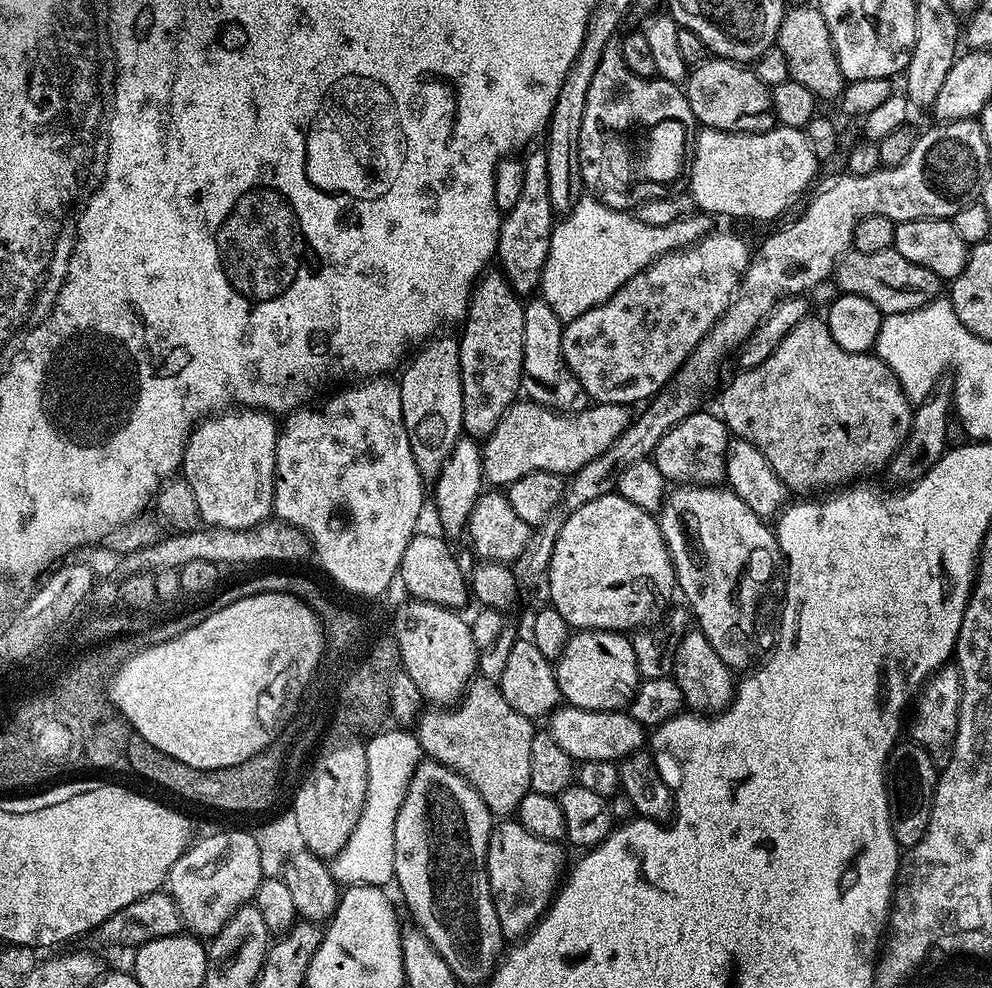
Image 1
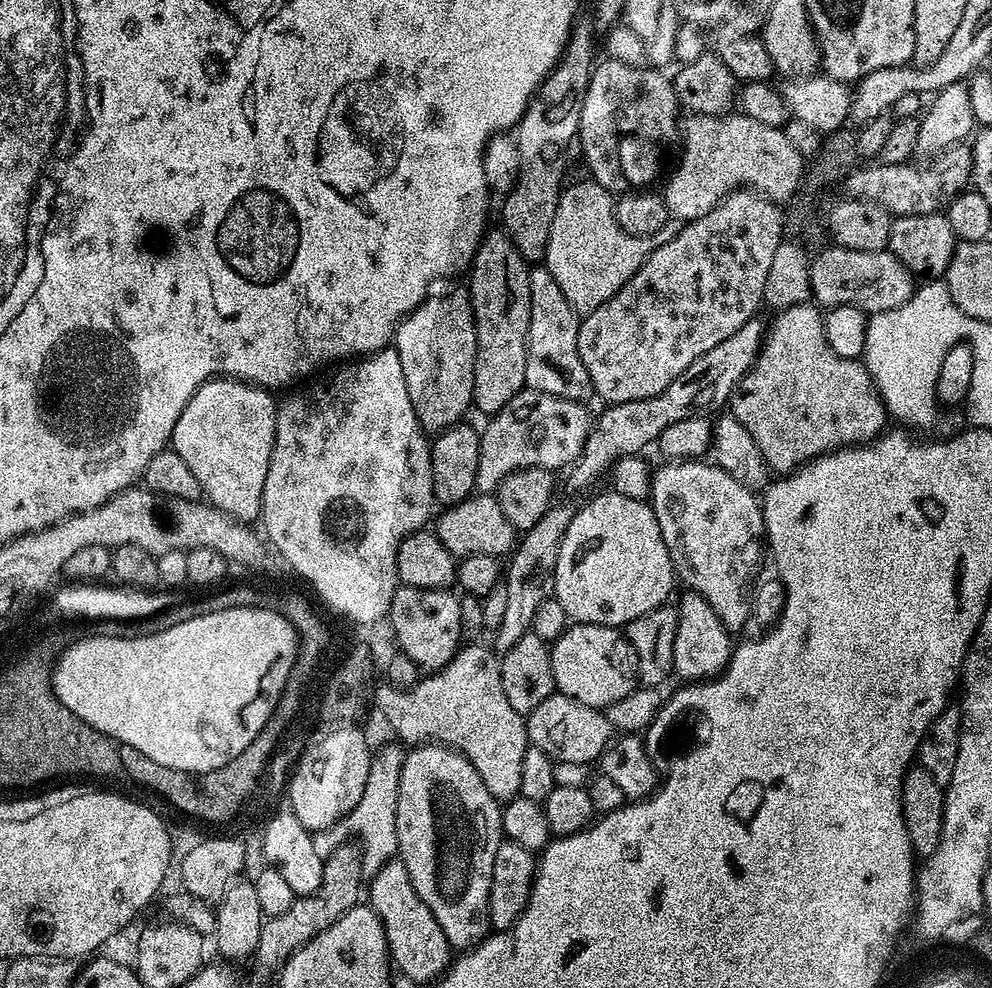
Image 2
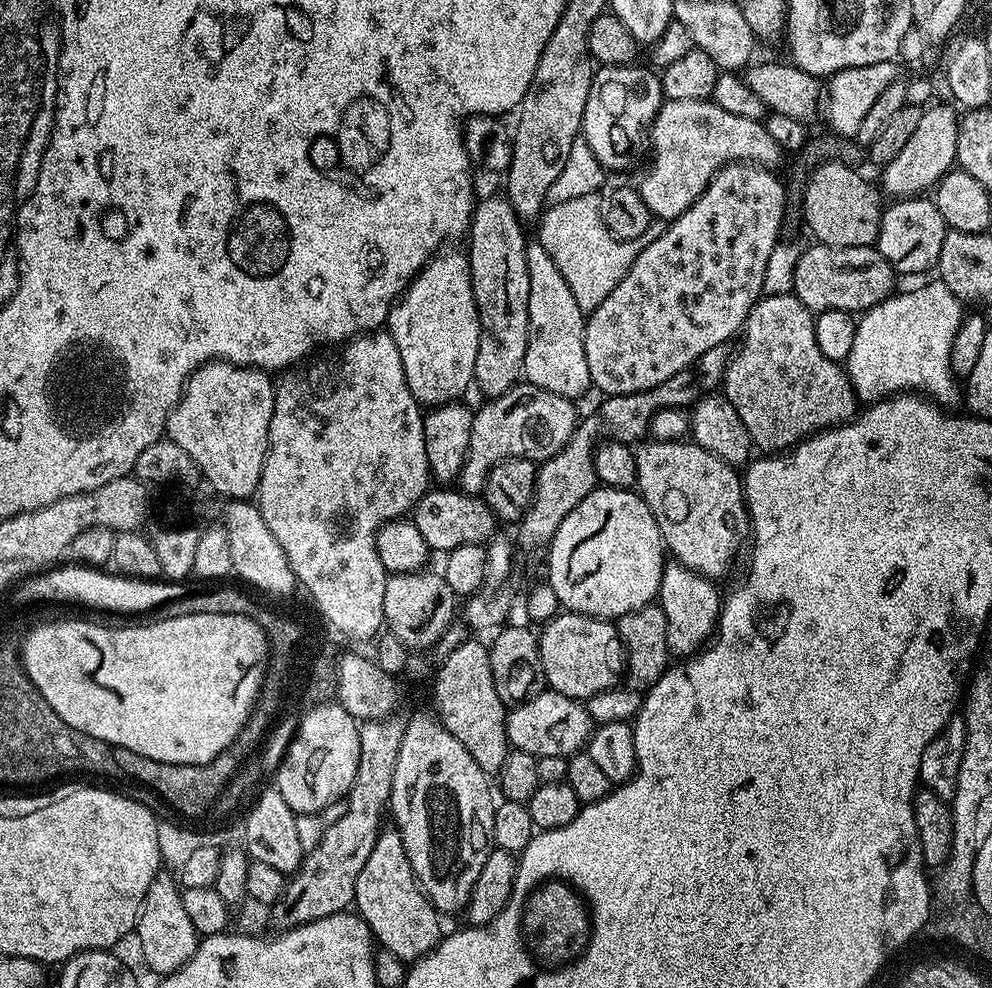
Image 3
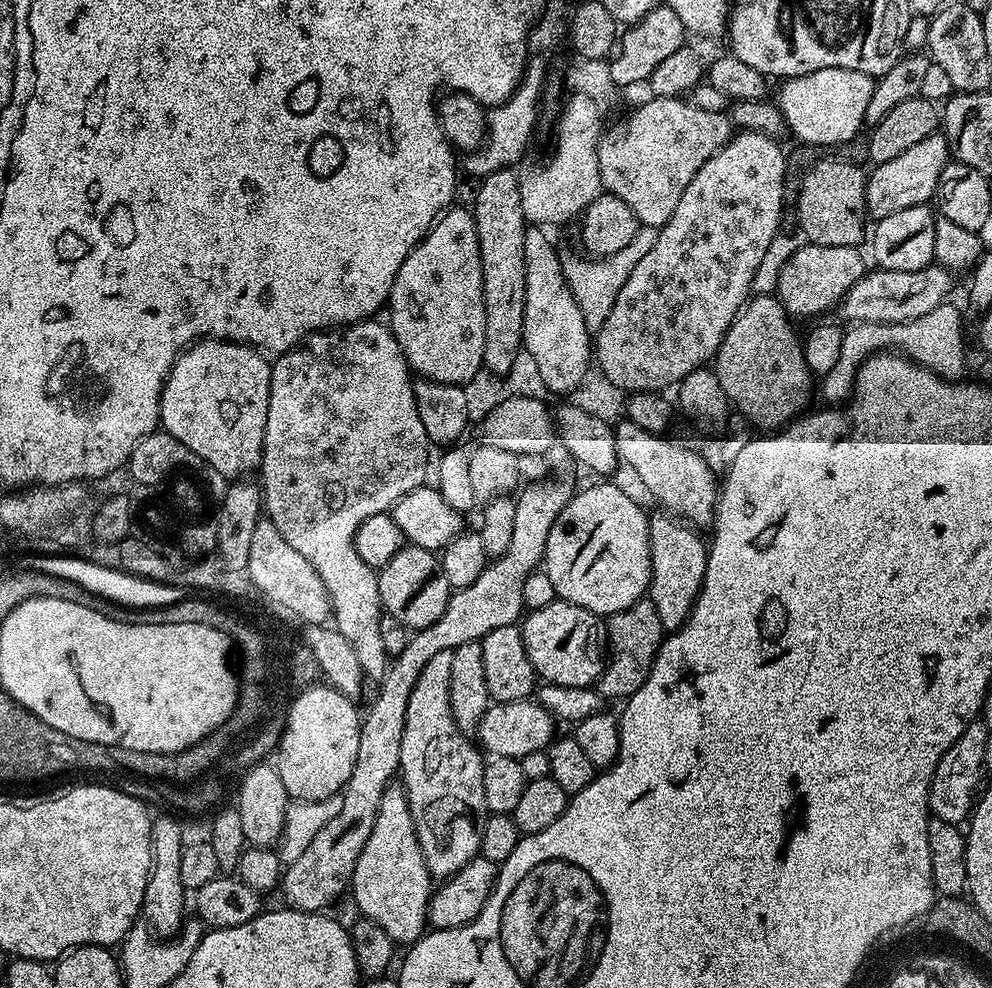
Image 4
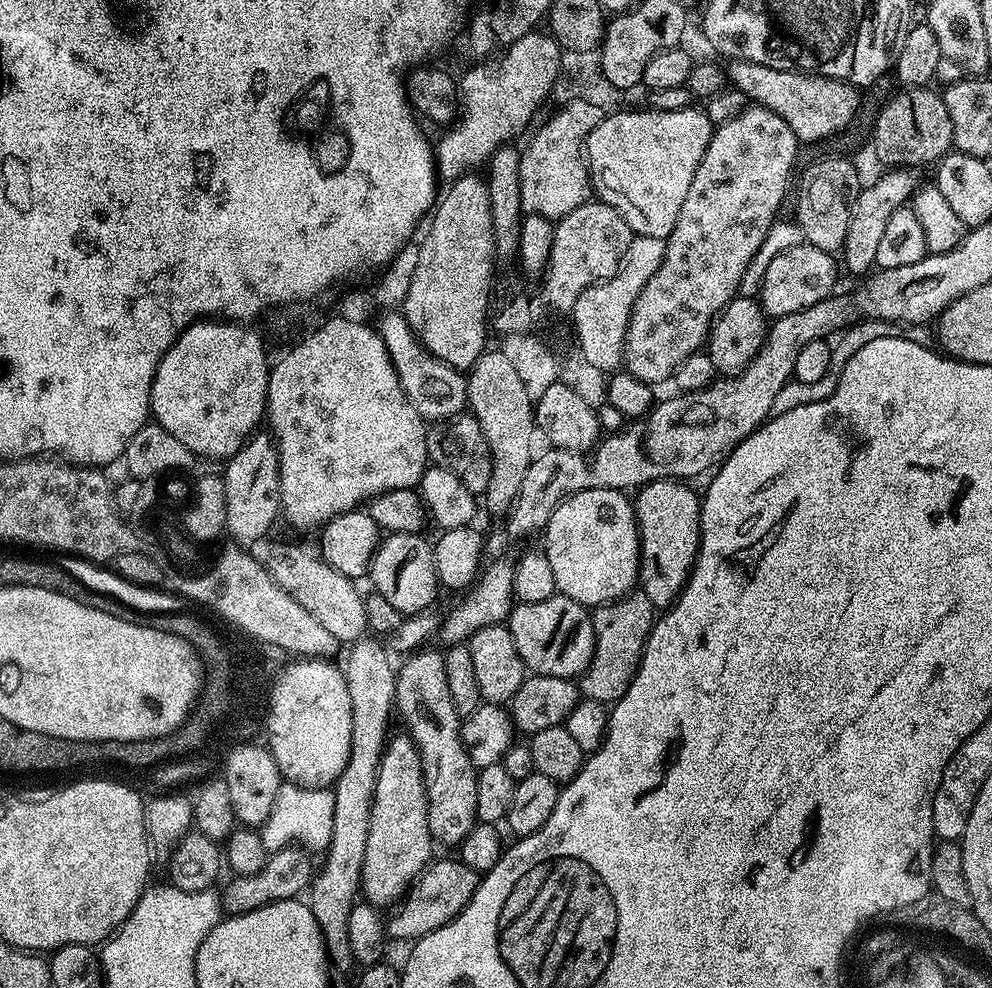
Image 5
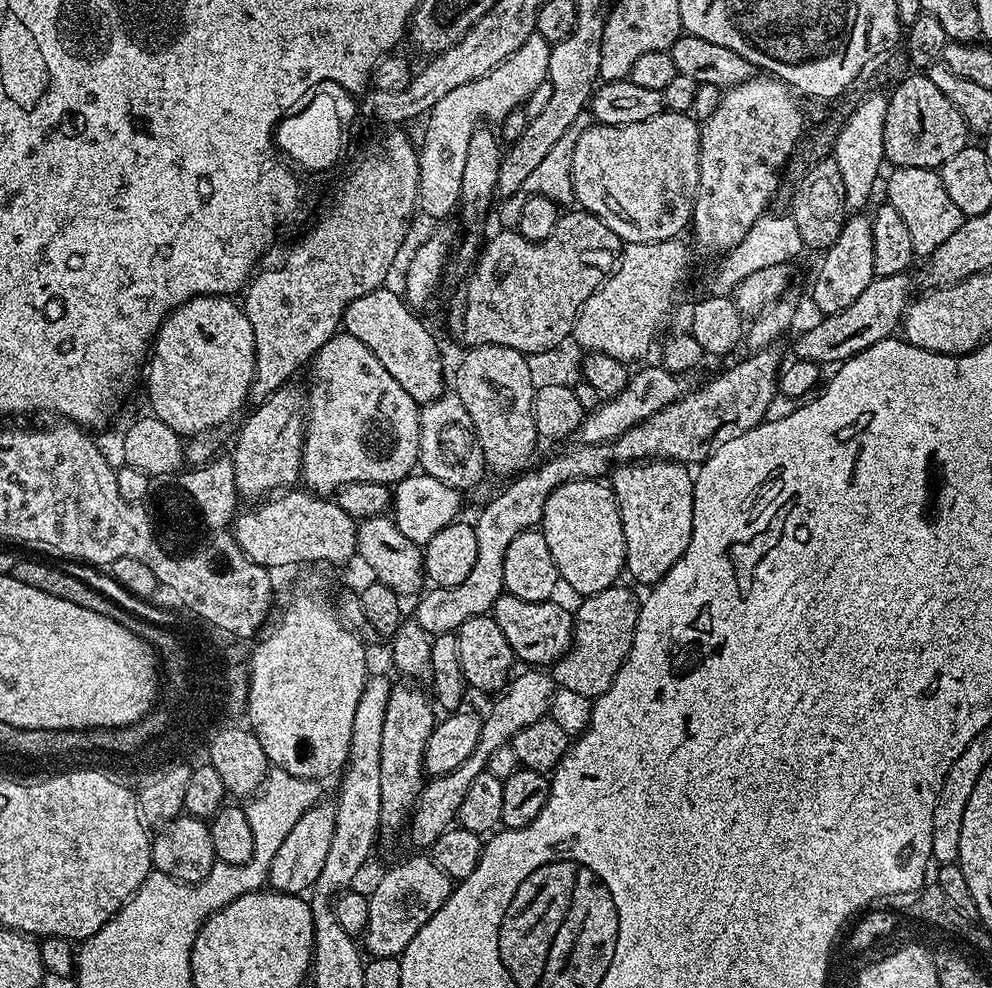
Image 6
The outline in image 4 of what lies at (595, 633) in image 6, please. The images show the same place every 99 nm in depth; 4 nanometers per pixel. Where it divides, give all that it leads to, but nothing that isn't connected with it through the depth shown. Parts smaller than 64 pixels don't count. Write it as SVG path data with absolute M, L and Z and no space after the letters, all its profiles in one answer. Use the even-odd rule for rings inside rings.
M650 598L634 602L634 606L607 617L606 648L608 653L604 673L600 675L594 685L605 701L620 700L619 702L624 702L629 696L636 693L638 686L642 686L642 682L646 682L665 635L662 618L658 618L658 610L654 610L654 602Z

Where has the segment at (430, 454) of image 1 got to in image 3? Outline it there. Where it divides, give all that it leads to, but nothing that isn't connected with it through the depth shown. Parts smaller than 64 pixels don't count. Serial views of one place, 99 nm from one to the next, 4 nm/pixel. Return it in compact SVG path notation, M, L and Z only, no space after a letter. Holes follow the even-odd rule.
M449 250L441 251L439 254L432 257L424 269L417 272L416 277L411 284L404 289L402 295L392 305L391 312L388 313L386 321L386 331L388 335L394 338L394 346L398 346L398 354L402 354L402 370L406 370L406 382L410 386L410 394L414 394L414 398L422 406L427 406L429 409L434 409L440 404L450 404L461 399L460 396L469 387L474 384L474 362L478 358L478 342L480 341L480 315L478 314L478 306L474 302L474 286L470 278L470 266L468 265L467 255L463 251L448 252Z

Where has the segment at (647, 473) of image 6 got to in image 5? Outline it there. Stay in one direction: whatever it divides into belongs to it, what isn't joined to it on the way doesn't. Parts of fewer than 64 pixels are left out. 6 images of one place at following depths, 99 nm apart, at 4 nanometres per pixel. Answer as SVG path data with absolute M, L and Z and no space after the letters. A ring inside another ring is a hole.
M665 478L662 480L652 480L650 483L643 485L635 493L634 507L636 509L636 528L640 532L640 575L638 577L638 588L646 594L646 598L650 598L653 608L657 610L667 610L675 604L680 596L680 591L686 586L688 576L692 573L692 569L696 567L696 555L700 549L700 502L701 497L698 492L692 488L687 488L687 483L681 482L676 478Z

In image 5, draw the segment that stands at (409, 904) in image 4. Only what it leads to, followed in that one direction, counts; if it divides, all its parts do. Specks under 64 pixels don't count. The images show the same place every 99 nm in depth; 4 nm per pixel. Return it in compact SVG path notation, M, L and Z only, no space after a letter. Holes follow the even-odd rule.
M394 736L385 743L384 755L380 757L370 810L370 834L366 834L366 858L360 875L363 899L381 910L395 905L434 859L420 752L411 736Z

